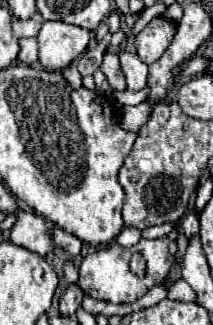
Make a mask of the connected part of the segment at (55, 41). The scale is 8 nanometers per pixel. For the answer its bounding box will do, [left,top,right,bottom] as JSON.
[37,22,91,70]

